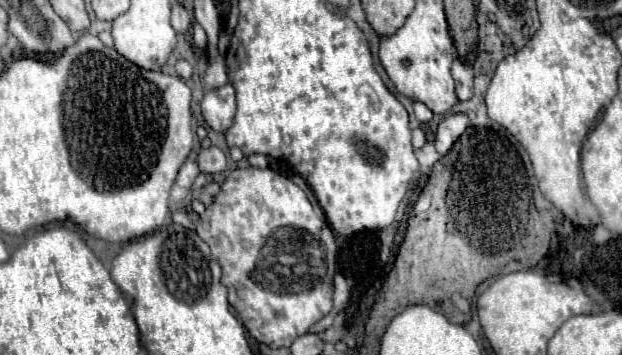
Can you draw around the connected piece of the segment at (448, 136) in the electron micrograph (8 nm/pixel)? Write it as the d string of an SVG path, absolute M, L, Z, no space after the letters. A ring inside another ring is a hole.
M451 114L445 120L441 120L437 128L437 136L435 136L437 152L445 156L455 144L455 140L465 132L467 126L469 126L469 118L465 114Z

